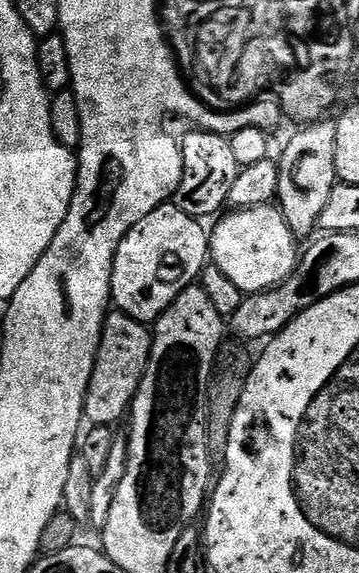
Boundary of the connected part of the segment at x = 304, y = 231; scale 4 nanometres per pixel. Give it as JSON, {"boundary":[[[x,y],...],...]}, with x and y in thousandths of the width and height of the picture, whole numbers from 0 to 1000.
{"boundary":[[[919,204],[891,208],[880,215],[833,220],[822,227],[830,230],[799,246],[786,272],[772,272],[774,337],[769,360],[783,368],[822,419],[844,421],[841,417],[852,415],[861,419],[877,408],[908,347],[944,318],[933,281],[939,223],[939,213]]]}

